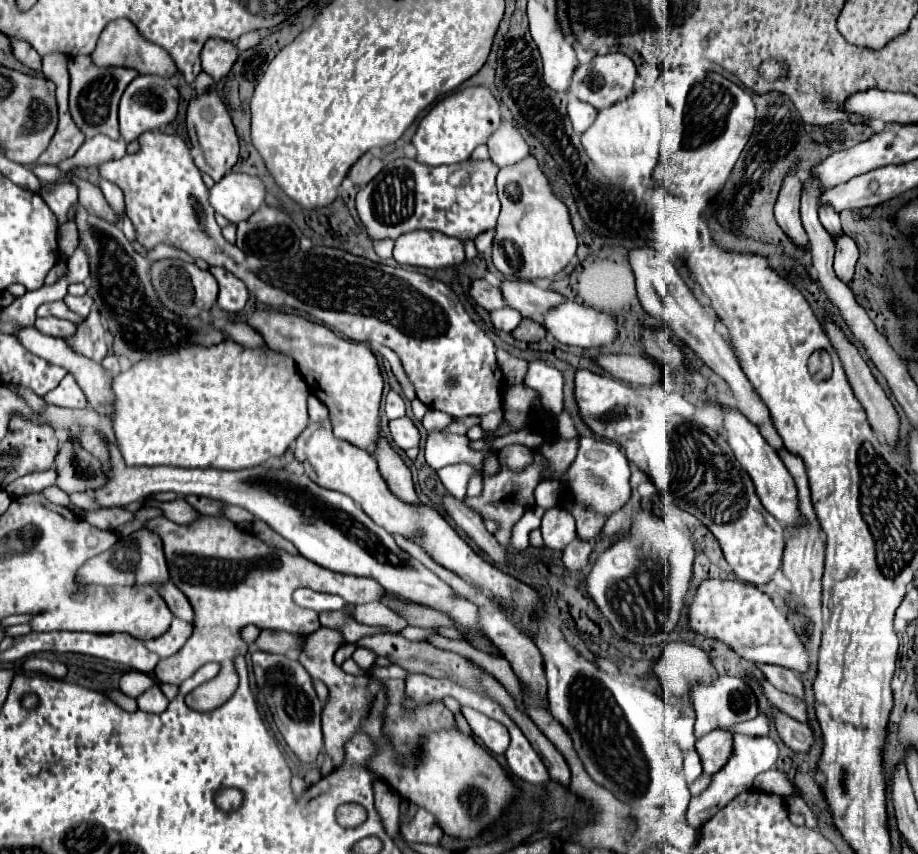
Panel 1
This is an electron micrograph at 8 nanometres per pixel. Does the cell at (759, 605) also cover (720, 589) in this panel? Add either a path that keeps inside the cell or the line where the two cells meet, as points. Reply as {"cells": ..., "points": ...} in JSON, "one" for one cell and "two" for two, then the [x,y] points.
{"cells":"one","points":[[758,600],[741,608],[730,596]]}

